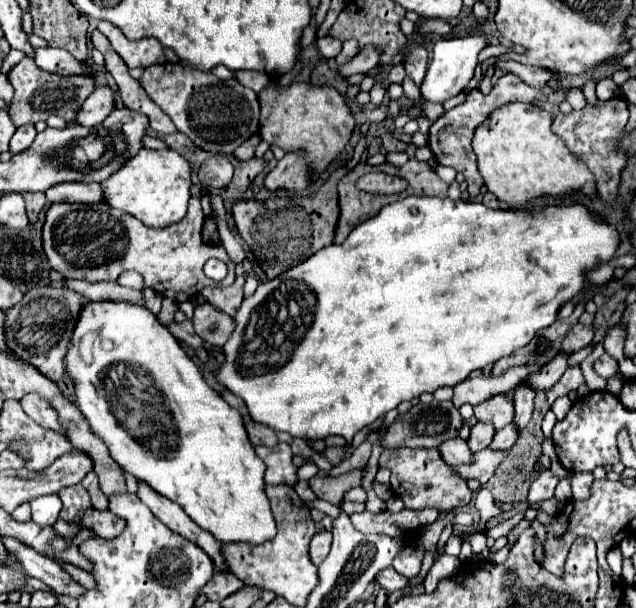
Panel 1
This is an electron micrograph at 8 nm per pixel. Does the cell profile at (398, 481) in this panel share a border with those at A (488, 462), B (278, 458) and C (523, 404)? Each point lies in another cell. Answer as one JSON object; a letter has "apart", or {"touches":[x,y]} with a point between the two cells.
{"A":{"touches":[456,474]},"B":"apart","C":"apart"}

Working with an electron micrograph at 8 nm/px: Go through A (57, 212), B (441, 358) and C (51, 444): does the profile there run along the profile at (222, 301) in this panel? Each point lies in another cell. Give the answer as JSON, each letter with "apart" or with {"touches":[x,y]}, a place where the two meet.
{"A":{"touches":[217,286]},"B":{"touches":[239,308]},"C":"apart"}

